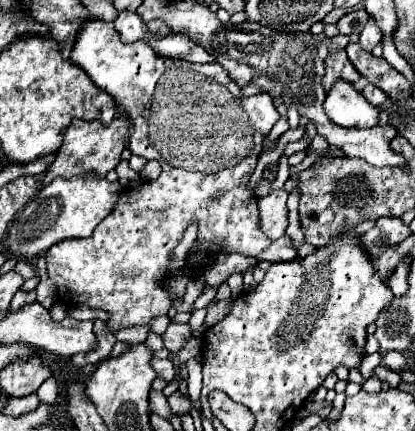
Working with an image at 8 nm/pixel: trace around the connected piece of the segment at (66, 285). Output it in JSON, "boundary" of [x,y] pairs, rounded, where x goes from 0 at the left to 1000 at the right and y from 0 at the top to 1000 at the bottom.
{"boundary":[[[484,148],[484,172],[504,172],[513,190],[533,190],[561,227],[590,232],[590,274],[600,274],[600,311],[610,311],[610,348],[581,367],[581,376],[561,376],[561,385],[533,385],[533,394],[446,394],[446,385],[417,385],[417,376],[393,381],[393,399],[378,418],[349,422],[335,436],[320,441],[296,441],[287,450],[287,464],[267,497],[239,515],[219,552],[171,552],[157,561],[142,561],[123,571],[108,589],[113,599],[113,631],[128,659],[137,664],[142,691],[152,705],[176,710],[176,705],[205,705],[229,719],[248,719],[263,729],[258,761],[263,770],[287,770],[296,761],[320,761],[320,756],[359,756],[359,747],[373,733],[402,729],[412,715],[412,682],[398,673],[393,654],[402,645],[402,617],[412,608],[412,589],[422,571],[436,561],[441,538],[451,534],[455,515],[475,515],[475,585],[460,585],[460,608],[465,622],[484,622],[480,613],[494,608],[508,589],[508,571],[533,571],[533,585],[576,585],[590,594],[624,594],[639,575],[653,571],[648,552],[624,534],[622,459],[610,439],[600,432],[605,404],[617,390],[629,343],[634,343],[634,320],[648,311],[653,292],[672,278],[667,246],[648,218],[631,213],[610,223],[586,223],[576,200],[542,172],[542,158],[533,148]]]}

